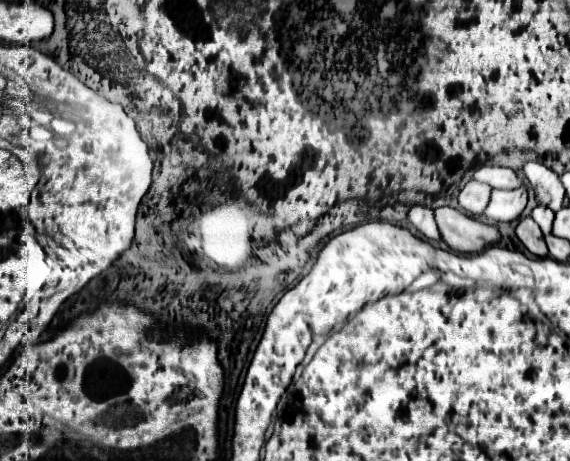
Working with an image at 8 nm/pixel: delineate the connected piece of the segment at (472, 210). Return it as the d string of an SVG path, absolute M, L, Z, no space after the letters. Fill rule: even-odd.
M470 180L458 194L458 204L470 216L480 216L490 200L490 186Z

